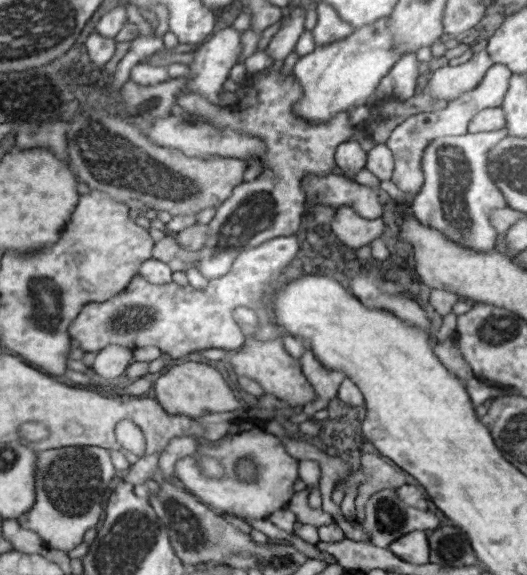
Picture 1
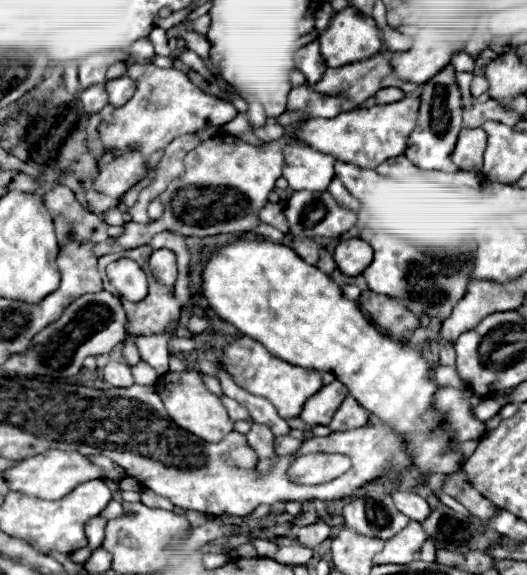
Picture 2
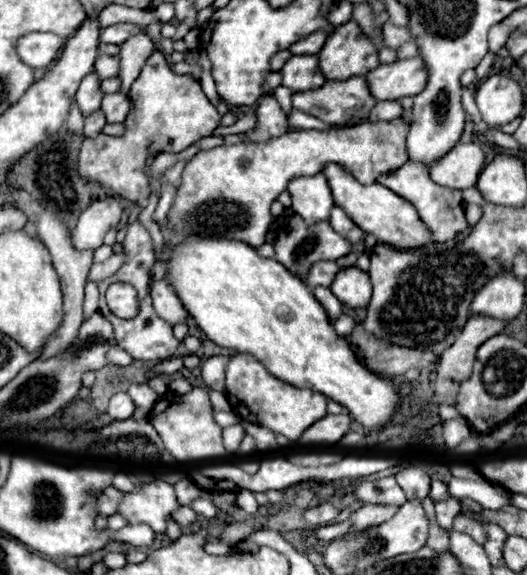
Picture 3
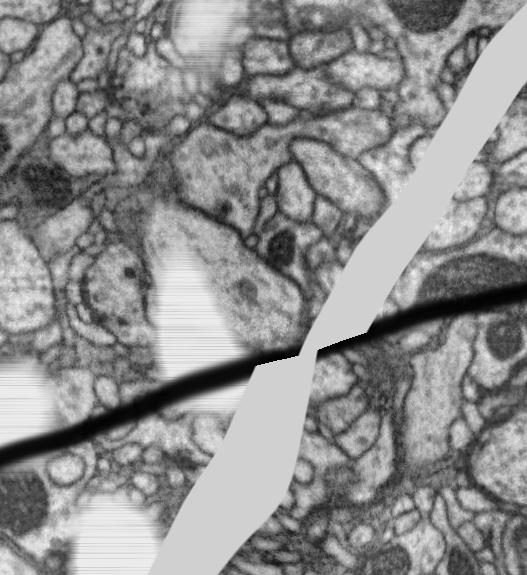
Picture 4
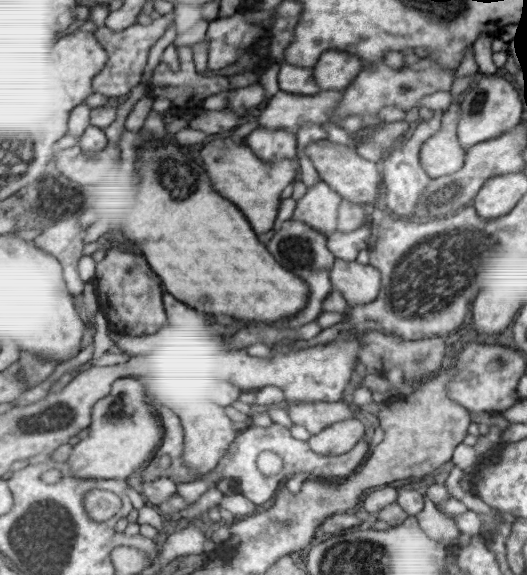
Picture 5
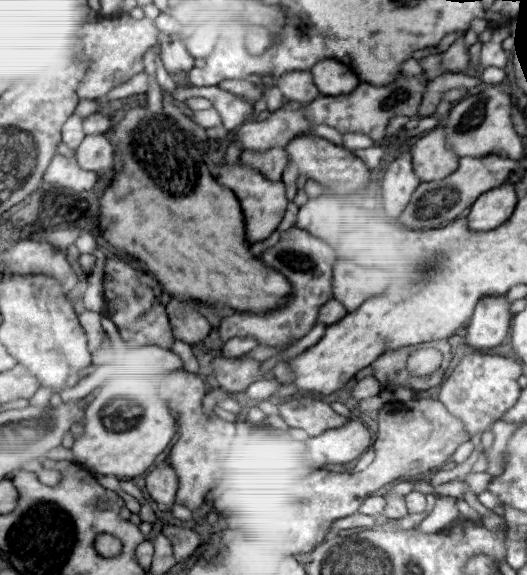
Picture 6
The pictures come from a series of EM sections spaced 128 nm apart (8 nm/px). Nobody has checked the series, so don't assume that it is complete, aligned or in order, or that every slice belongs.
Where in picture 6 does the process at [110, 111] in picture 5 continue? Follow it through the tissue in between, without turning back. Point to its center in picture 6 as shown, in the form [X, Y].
[95, 125]

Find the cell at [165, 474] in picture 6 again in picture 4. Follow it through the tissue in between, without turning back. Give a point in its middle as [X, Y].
[132, 453]

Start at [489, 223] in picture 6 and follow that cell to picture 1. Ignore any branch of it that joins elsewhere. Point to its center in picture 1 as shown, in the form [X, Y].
[524, 114]

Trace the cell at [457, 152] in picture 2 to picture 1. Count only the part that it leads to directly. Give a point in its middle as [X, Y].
[493, 119]

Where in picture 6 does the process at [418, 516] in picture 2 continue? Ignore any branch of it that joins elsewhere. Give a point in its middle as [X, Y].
[416, 502]

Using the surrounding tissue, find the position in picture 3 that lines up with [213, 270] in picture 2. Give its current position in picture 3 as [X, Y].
[212, 285]

